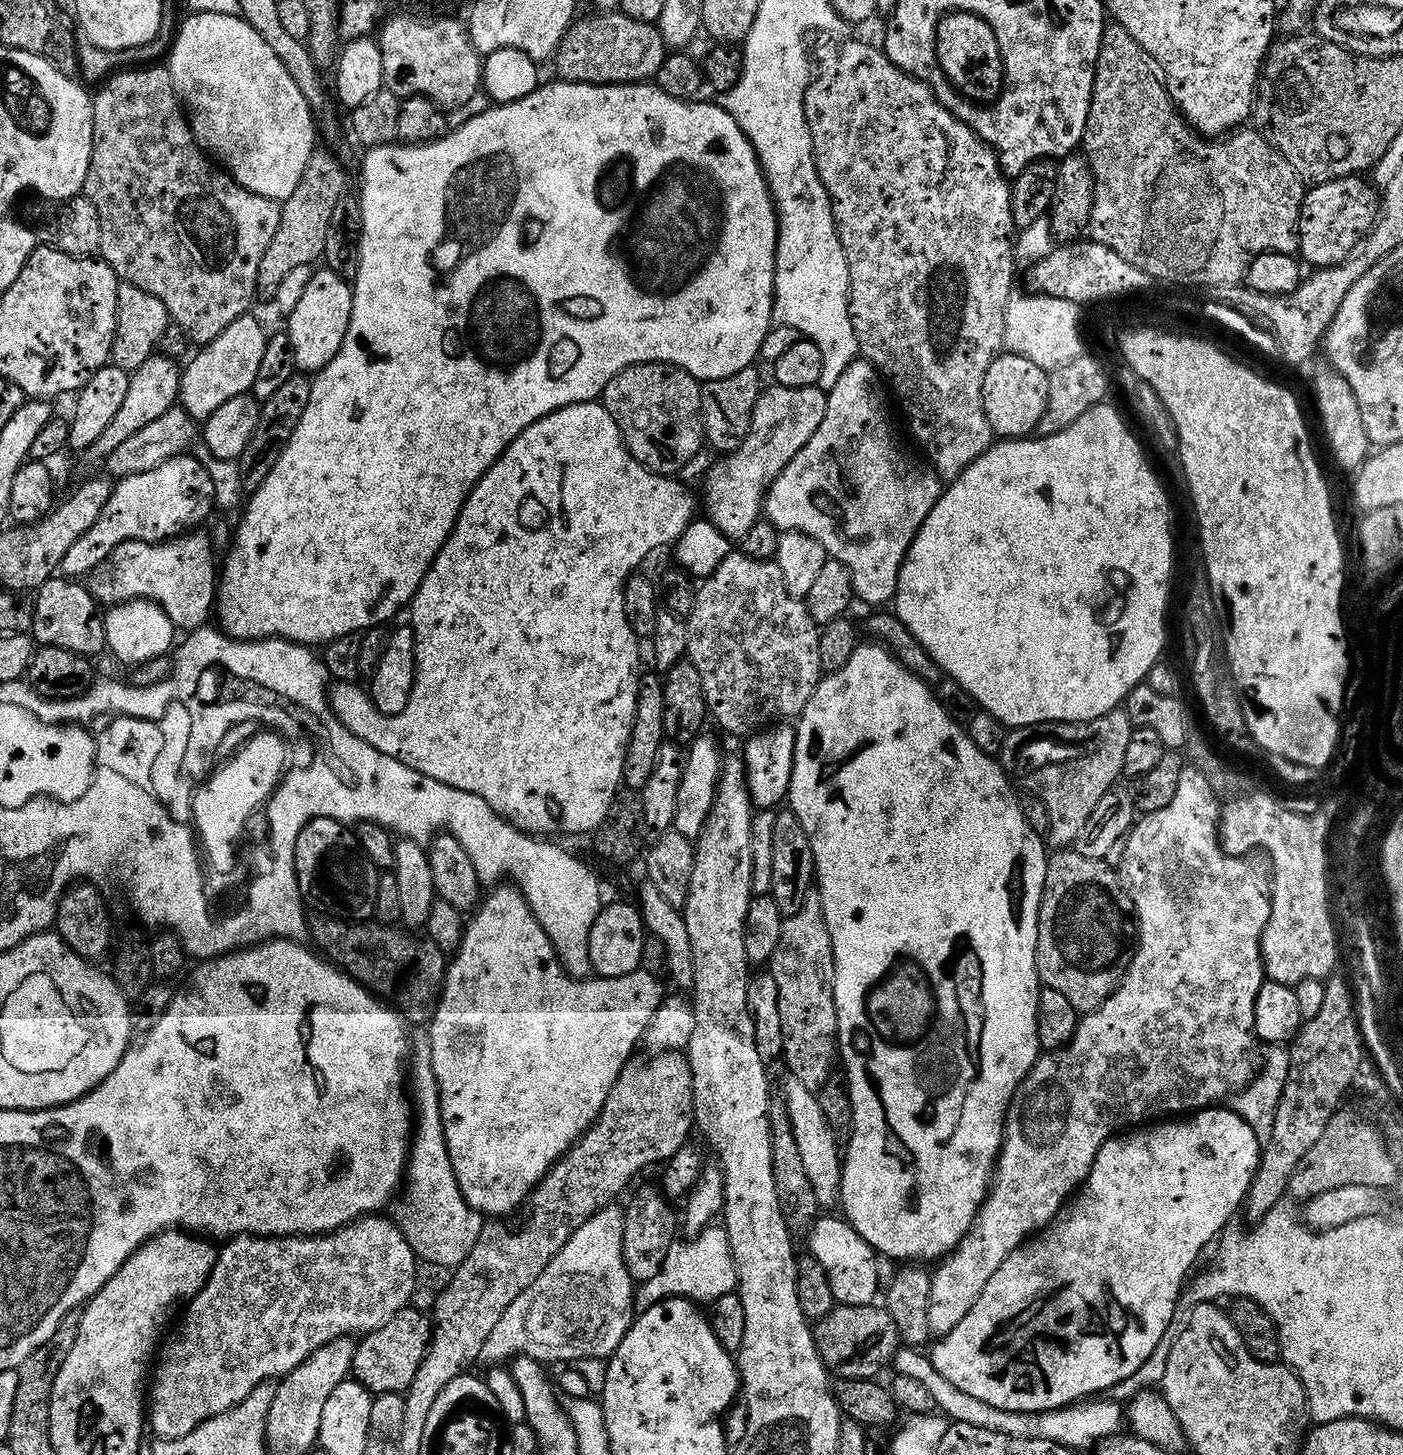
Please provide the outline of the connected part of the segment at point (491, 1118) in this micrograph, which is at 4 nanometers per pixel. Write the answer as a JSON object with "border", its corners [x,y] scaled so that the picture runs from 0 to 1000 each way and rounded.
{"border":[[[349,612],[345,622],[339,625],[336,633],[334,632],[330,638],[330,646],[325,652],[315,677],[315,684],[312,687],[311,696],[311,718],[306,721],[309,730],[311,742],[314,745],[314,753],[316,762],[316,779],[319,786],[319,792],[324,801],[324,807],[332,826],[346,837],[361,837],[371,827],[376,825],[384,816],[386,811],[390,808],[396,799],[408,787],[414,783],[415,779],[423,775],[422,764],[427,765],[436,746],[442,737],[452,726],[453,722],[460,714],[460,709],[465,698],[475,685],[475,681],[461,667],[457,667],[443,674],[407,674],[403,665],[399,662],[398,656],[391,656],[388,652],[387,636],[378,627],[378,623],[371,621],[368,613]]]}

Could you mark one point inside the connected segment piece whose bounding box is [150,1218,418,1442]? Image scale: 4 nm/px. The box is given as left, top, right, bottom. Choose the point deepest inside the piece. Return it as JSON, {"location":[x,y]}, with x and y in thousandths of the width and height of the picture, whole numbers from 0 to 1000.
{"location":[186,907]}

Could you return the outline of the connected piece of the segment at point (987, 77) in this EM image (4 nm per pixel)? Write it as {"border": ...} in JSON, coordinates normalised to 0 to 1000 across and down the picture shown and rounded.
{"border":[[[676,8],[667,17],[666,41],[670,43],[676,55],[687,66],[709,72],[715,66],[717,43],[712,24],[703,12],[691,8]]]}

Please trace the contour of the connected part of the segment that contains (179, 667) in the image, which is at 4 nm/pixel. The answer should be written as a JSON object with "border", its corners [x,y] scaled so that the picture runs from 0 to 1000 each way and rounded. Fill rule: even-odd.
{"border":[[[146,430],[138,434],[130,443],[128,448],[125,449],[125,458],[123,459],[123,466],[110,471],[96,471],[90,469],[88,473],[84,473],[84,495],[103,495],[113,496],[119,494],[121,484],[124,482],[135,484],[139,482],[141,467],[144,462],[155,458],[157,452],[163,455],[163,441],[164,438],[158,434],[153,434],[150,430]]]}

